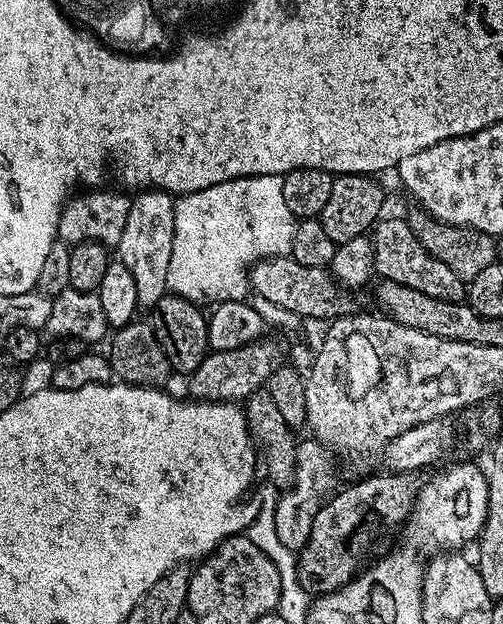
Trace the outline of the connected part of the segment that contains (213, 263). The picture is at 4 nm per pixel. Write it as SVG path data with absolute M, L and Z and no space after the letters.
M260 175L259 177L233 177L230 181L216 183L212 187L204 187L195 193L181 194L174 203L174 234L172 235L172 259L168 263L168 275L166 276L167 290L175 297L183 297L195 303L210 301L209 303L221 303L223 301L243 300L250 289L248 270L258 261L264 261L267 257L284 257L289 254L292 247L292 235L296 218L292 211L284 203L284 187L282 177L279 175Z

